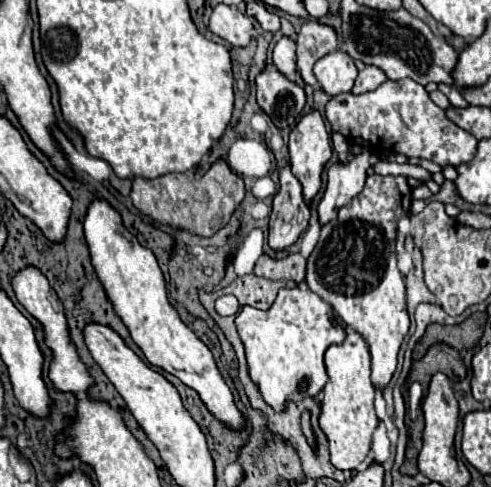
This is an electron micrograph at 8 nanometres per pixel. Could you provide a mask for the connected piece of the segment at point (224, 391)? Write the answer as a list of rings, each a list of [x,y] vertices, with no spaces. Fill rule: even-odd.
[[[96,200],[88,208],[84,220],[84,236],[94,260],[94,270],[98,272],[98,278],[102,280],[102,286],[106,288],[106,294],[114,304],[114,310],[126,324],[132,340],[144,352],[148,362],[174,374],[186,386],[194,388],[206,408],[218,420],[240,430],[244,426],[244,418],[234,404],[232,392],[222,380],[208,346],[180,320],[178,312],[168,302],[156,256],[148,248],[138,244],[138,240],[124,228],[120,214],[104,200]]]

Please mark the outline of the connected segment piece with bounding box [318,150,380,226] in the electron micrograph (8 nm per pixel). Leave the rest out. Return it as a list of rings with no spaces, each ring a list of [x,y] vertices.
[[[364,150],[352,162],[338,162],[328,168],[328,184],[324,196],[318,204],[320,226],[328,224],[338,216],[338,210],[344,208],[354,196],[358,196],[366,182],[366,170],[376,164],[380,158],[372,150]]]

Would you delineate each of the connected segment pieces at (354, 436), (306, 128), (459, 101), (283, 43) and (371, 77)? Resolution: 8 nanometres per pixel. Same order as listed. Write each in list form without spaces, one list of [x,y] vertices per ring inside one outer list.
[[[346,326],[342,344],[332,344],[324,354],[328,382],[324,386],[324,400],[320,412],[320,428],[328,438],[332,464],[340,470],[354,470],[370,452],[372,432],[378,426],[374,414],[374,388],[370,382],[370,348],[366,340]]]
[[[312,110],[300,118],[296,128],[290,132],[288,152],[292,172],[302,182],[306,202],[310,202],[320,190],[324,164],[332,156],[330,134],[318,110]]]
[[[439,84],[438,88],[448,98],[452,105],[459,108],[465,108],[468,106],[468,103],[464,100],[456,87],[448,86],[446,84]]]
[[[282,36],[276,42],[276,46],[274,46],[274,64],[286,76],[292,76],[296,72],[296,42],[292,38]]]
[[[366,66],[362,72],[358,72],[356,84],[352,88],[352,94],[364,94],[364,92],[376,90],[384,80],[386,80],[386,74],[380,68]]]

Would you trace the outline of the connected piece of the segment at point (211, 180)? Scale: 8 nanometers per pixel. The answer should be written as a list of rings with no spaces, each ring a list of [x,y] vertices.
[[[218,160],[202,178],[194,178],[188,174],[166,174],[154,180],[134,178],[132,186],[132,204],[154,222],[170,224],[172,228],[186,230],[196,236],[212,236],[222,226],[228,224],[230,214],[244,198],[244,182],[238,174],[234,174],[224,160]]]

